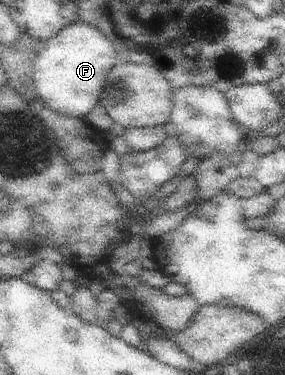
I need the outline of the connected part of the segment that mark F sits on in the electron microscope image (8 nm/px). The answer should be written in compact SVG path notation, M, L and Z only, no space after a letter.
M76 21L47 39L33 65L33 81L41 99L62 115L84 117L101 100L108 74L118 64L114 44L95 25Z

